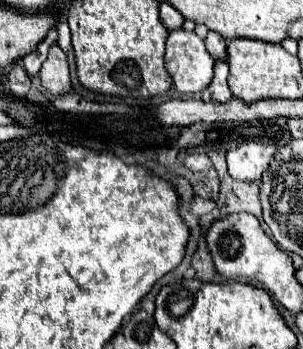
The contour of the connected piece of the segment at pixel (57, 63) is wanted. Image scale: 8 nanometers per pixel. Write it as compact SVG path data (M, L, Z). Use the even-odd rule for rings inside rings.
M53 46L49 50L49 56L43 62L39 78L41 78L41 86L49 94L65 96L65 94L73 92L73 84L71 84L71 76L69 76L69 62L59 46Z

